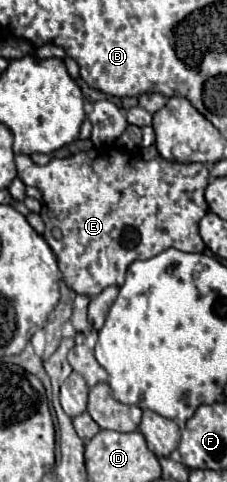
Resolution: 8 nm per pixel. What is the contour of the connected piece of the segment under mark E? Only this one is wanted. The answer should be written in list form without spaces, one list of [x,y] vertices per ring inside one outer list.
[[[92,149],[92,151],[82,151],[82,153],[76,153],[68,159],[56,159],[52,157],[46,165],[36,165],[28,155],[16,155],[16,167],[18,167],[18,177],[22,179],[24,185],[32,185],[32,187],[38,187],[40,193],[42,193],[42,211],[40,211],[40,217],[44,219],[44,225],[46,225],[46,231],[44,231],[44,239],[46,243],[50,245],[50,249],[54,251],[56,259],[58,259],[58,267],[64,275],[64,281],[70,289],[74,289],[78,295],[88,295],[88,297],[94,297],[98,295],[102,289],[106,289],[108,285],[116,285],[120,287],[124,283],[124,275],[126,275],[126,269],[132,261],[136,259],[150,259],[158,253],[162,253],[164,249],[180,249],[180,251],[188,251],[188,253],[202,253],[204,251],[204,241],[198,233],[198,223],[200,219],[208,213],[208,205],[206,205],[206,199],[204,199],[204,191],[210,183],[210,171],[206,169],[206,165],[202,163],[190,163],[190,165],[182,165],[182,163],[174,163],[174,161],[166,161],[162,157],[156,157],[152,161],[144,161],[140,157],[134,157],[134,155],[128,155],[126,151],[122,149]]]

